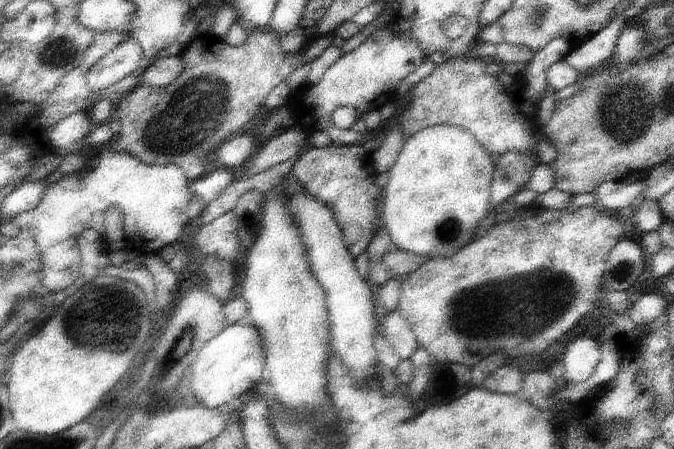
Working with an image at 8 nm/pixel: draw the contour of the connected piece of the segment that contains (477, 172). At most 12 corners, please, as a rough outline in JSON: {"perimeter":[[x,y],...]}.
{"perimeter":[[469,130],[405,138],[379,202],[393,248],[451,258],[491,210]]}

